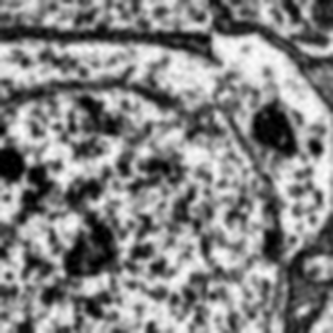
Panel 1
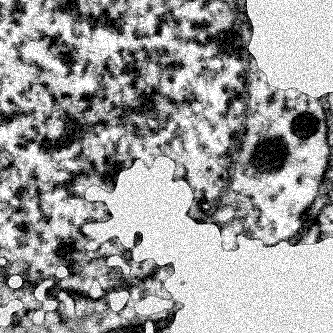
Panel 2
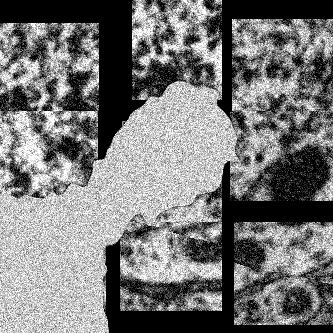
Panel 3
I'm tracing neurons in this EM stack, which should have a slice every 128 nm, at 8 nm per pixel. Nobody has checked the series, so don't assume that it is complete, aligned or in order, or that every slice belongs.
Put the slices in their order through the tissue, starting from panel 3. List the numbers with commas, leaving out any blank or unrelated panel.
3, 1, 2

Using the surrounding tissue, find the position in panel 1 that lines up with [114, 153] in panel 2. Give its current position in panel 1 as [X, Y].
[123, 214]

